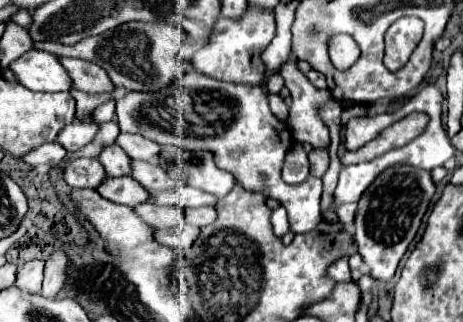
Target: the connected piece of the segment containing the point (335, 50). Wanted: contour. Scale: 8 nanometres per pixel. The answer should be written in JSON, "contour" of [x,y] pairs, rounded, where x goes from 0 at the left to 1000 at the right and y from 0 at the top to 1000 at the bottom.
{"contour":[[[724,109],[711,127],[711,177],[724,214],[754,214],[775,183],[775,143],[754,109]]]}

